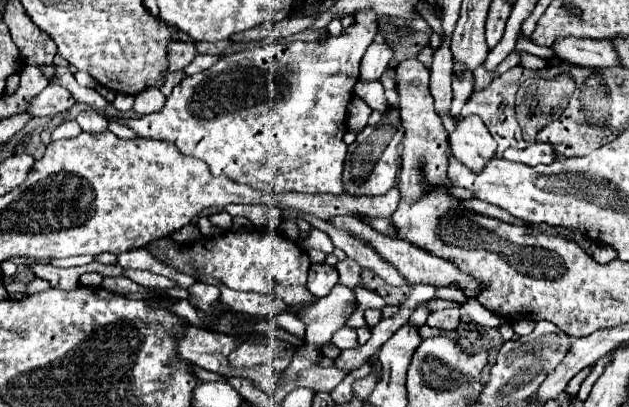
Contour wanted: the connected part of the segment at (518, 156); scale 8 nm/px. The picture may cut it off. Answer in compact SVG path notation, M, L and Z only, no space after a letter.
M534 143L526 149L506 149L504 159L514 161L514 163L522 163L522 165L548 165L554 161L554 149L548 143Z

